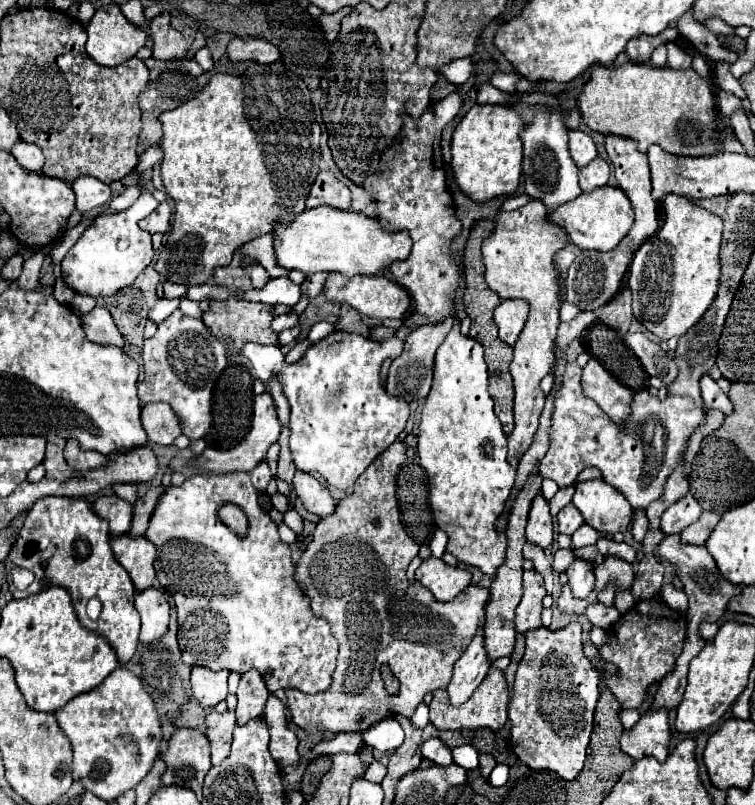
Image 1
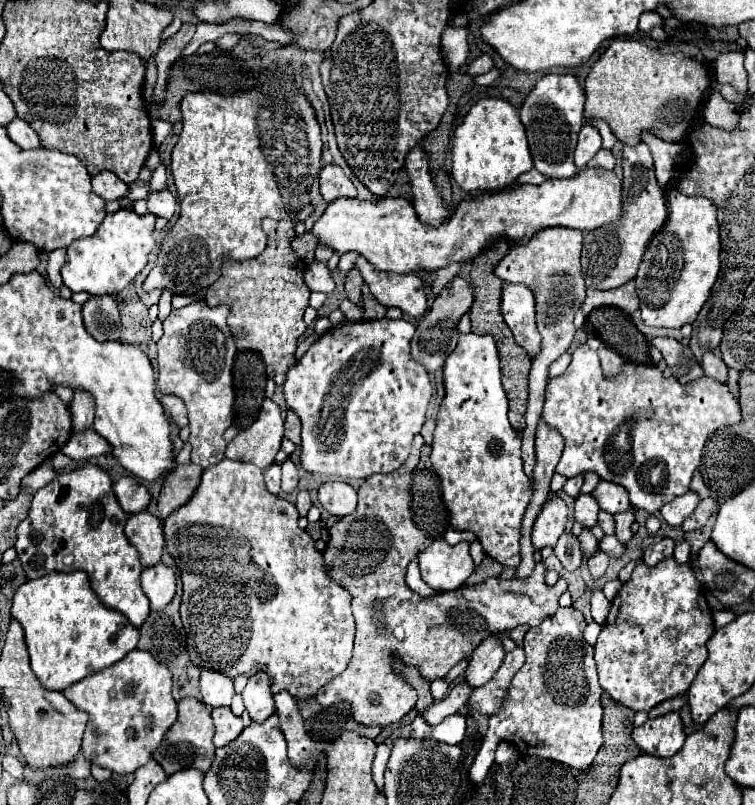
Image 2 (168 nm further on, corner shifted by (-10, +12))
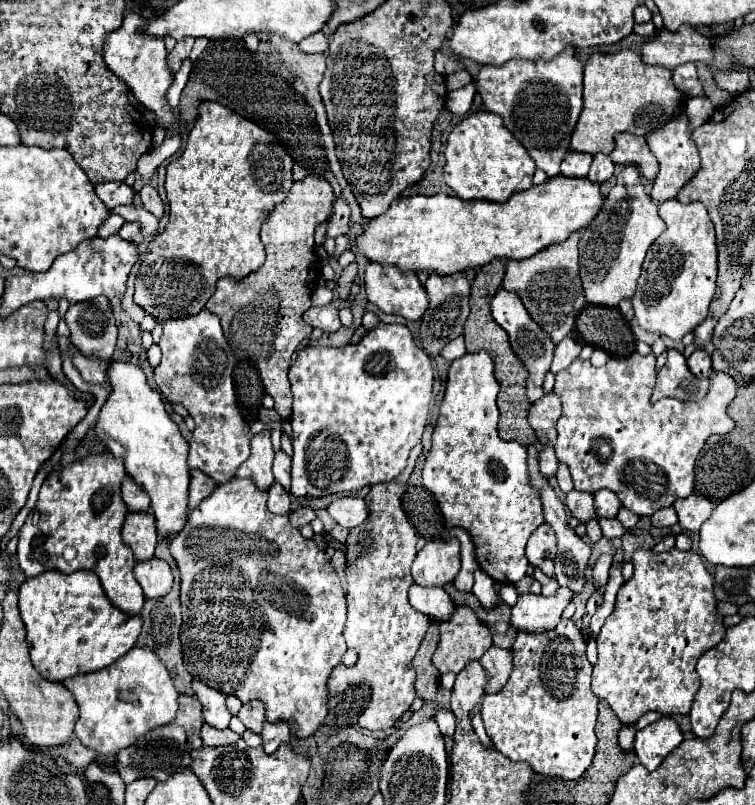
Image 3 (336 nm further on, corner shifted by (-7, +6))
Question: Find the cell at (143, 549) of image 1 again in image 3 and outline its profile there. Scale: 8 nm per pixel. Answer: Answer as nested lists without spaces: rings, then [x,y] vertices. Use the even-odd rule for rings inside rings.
[[[129,512],[121,534],[123,542],[133,550],[139,562],[153,558],[159,536],[155,528],[155,516],[151,512]]]

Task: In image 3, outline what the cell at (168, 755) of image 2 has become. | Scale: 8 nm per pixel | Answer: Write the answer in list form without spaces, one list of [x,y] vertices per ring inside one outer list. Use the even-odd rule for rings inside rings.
[[[179,696],[179,710],[173,722],[157,730],[151,730],[151,734],[145,734],[145,738],[141,738],[137,746],[129,746],[129,750],[123,750],[123,754],[117,754],[117,764],[125,764],[125,784],[131,784],[139,776],[141,778],[151,776],[163,782],[173,774],[181,772],[183,768],[189,768],[193,762],[191,752],[203,748],[203,742],[199,736],[201,726],[203,726],[203,714],[201,714],[199,700],[193,696]]]

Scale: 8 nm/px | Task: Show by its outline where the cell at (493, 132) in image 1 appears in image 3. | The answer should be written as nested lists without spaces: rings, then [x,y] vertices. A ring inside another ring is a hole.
[[[479,110],[467,114],[459,124],[455,124],[447,138],[445,158],[445,182],[461,200],[503,202],[513,192],[531,188],[535,162],[497,114]]]

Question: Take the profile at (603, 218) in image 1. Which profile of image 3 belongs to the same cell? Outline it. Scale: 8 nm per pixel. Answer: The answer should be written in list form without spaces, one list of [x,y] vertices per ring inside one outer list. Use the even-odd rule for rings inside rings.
[[[555,176],[547,178],[539,186],[531,186],[525,192],[515,192],[509,196],[507,202],[489,202],[489,200],[471,200],[463,202],[459,196],[435,194],[435,196],[409,196],[397,198],[391,202],[389,210],[377,218],[367,220],[361,232],[355,236],[357,252],[363,254],[367,260],[377,262],[381,266],[397,266],[399,270],[407,272],[425,272],[425,274],[455,274],[467,268],[481,268],[489,264],[493,258],[513,258],[525,260],[537,254],[539,250],[563,242],[569,238],[571,232],[587,228],[593,218],[601,212],[605,198],[601,194],[601,186],[591,182],[589,178],[565,178]]]

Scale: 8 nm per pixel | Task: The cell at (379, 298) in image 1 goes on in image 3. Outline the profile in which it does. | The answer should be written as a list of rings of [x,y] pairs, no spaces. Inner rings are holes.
[[[367,264],[365,292],[385,314],[397,314],[407,320],[419,320],[427,310],[427,294],[417,274],[403,274],[393,266]]]

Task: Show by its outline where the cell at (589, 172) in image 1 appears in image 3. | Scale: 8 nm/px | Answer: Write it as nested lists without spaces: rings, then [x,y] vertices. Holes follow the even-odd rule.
[[[595,154],[587,178],[601,184],[601,182],[605,182],[605,180],[609,180],[609,178],[613,176],[613,168],[615,168],[615,164],[613,164],[613,160],[611,160],[609,156],[605,156],[605,154]]]

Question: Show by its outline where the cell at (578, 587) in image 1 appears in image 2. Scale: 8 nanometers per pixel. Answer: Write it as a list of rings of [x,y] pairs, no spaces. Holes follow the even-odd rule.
[[[584,528],[584,530],[580,532],[578,540],[580,540],[580,546],[582,546],[582,550],[584,550],[586,556],[592,556],[592,554],[596,552],[596,548],[598,548],[598,540],[594,538],[594,534],[592,534],[588,528]]]

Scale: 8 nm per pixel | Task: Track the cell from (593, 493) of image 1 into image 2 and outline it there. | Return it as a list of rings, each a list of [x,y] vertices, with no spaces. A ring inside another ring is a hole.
[[[600,482],[596,486],[596,490],[592,492],[592,496],[596,498],[600,510],[616,514],[616,512],[624,512],[628,508],[632,508],[630,500],[628,500],[628,492],[624,488],[620,488],[618,484],[612,482]]]

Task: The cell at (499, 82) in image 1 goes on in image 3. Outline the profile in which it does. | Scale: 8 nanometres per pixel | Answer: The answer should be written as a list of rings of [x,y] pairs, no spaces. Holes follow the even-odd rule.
[[[467,84],[459,90],[453,90],[447,94],[447,108],[455,114],[455,116],[465,116],[471,108],[471,102],[473,102],[473,96],[475,96],[475,84]]]

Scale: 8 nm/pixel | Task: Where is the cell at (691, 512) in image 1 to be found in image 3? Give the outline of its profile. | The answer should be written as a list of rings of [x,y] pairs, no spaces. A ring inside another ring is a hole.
[[[673,506],[659,510],[657,514],[653,514],[651,522],[653,522],[653,526],[675,526],[677,524],[677,512]]]

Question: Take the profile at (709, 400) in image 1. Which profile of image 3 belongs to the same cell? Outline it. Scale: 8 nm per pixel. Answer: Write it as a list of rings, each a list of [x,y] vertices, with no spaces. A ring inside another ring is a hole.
[[[695,350],[695,352],[687,358],[687,366],[689,366],[689,370],[691,370],[697,378],[701,378],[701,380],[709,378],[709,374],[713,372],[711,356],[709,356],[705,350]]]

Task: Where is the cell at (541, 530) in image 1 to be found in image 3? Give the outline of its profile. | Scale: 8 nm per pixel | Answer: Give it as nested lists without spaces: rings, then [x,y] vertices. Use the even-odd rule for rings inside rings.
[[[549,524],[539,526],[529,542],[527,542],[527,558],[533,566],[541,568],[545,574],[553,574],[553,560],[555,560],[555,552],[557,552],[557,540],[553,534],[553,528]]]

